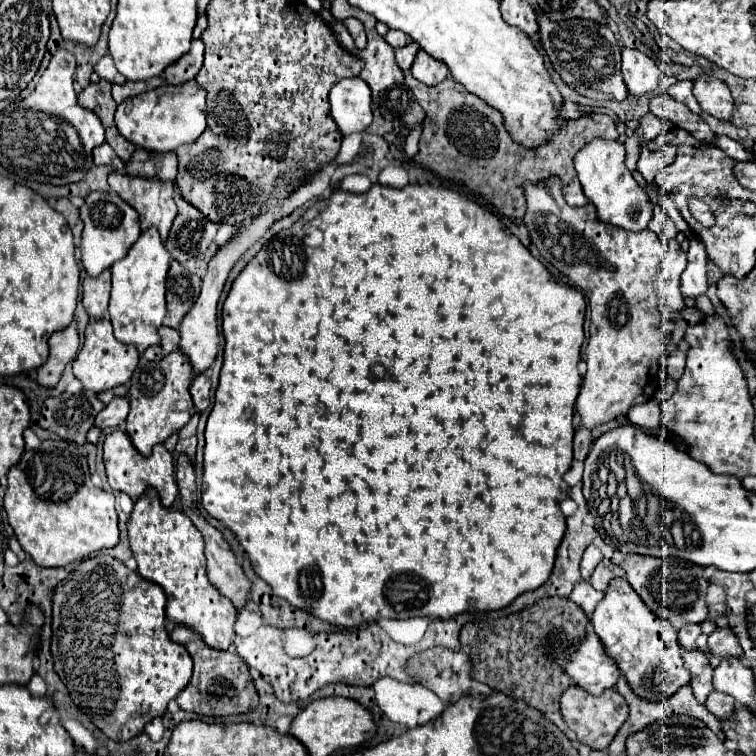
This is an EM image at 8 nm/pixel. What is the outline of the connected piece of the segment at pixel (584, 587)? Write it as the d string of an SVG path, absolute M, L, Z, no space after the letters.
M580 582L580 584L574 586L574 590L572 590L572 594L570 594L568 598L570 598L572 602L576 602L576 604L586 612L586 616L590 616L590 614L594 612L596 604L604 598L604 592L594 590L590 582Z

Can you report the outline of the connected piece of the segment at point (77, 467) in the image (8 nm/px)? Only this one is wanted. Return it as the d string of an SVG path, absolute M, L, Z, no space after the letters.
M46 440L38 450L22 454L20 462L8 472L4 510L20 546L38 566L68 566L118 544L114 494L90 482L86 456L64 440Z

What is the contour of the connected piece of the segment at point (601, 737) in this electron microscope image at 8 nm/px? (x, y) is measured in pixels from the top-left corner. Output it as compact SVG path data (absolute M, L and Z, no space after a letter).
M570 686L560 696L560 714L568 728L576 734L578 742L588 744L592 750L606 750L620 726L626 722L628 706L614 688L604 690L602 696L592 696L586 690L580 690L580 686Z

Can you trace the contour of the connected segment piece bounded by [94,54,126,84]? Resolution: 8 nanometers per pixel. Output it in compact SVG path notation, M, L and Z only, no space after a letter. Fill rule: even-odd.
M106 54L106 56L102 56L102 58L100 58L100 62L96 64L94 72L96 72L100 78L104 78L104 80L112 82L112 84L122 84L122 82L126 80L126 78L116 70L116 66L114 66L114 62L112 62L112 56L110 56L110 54Z

